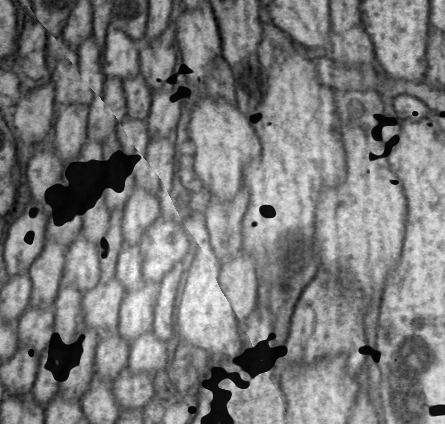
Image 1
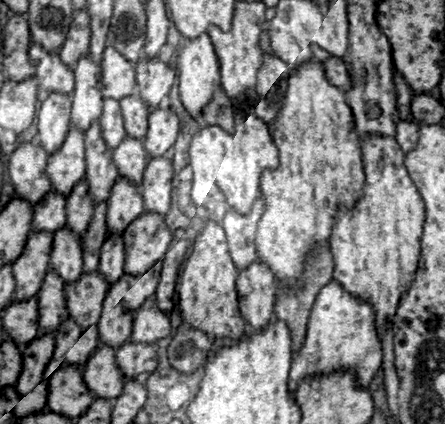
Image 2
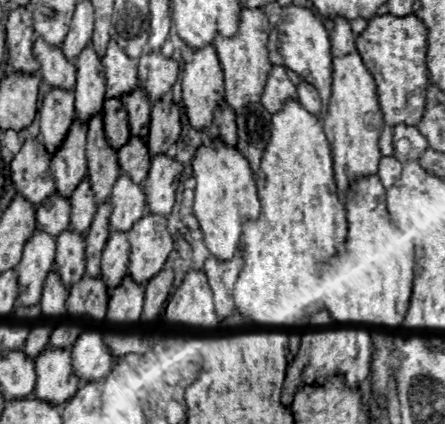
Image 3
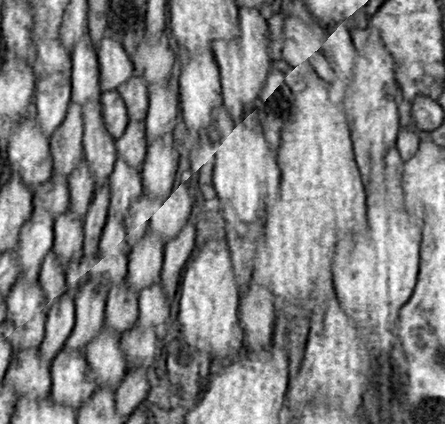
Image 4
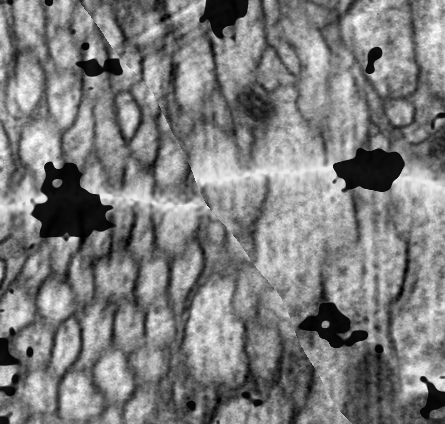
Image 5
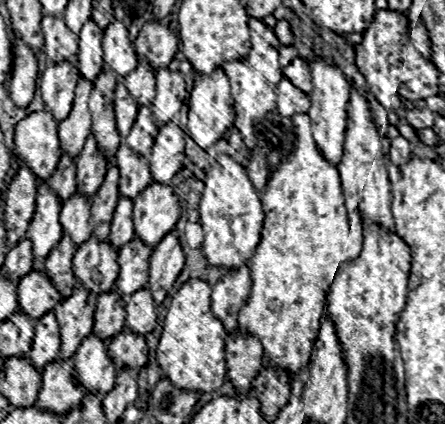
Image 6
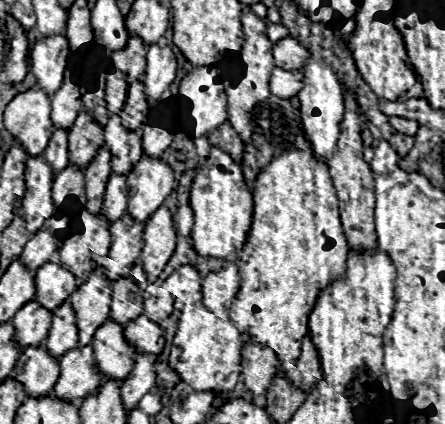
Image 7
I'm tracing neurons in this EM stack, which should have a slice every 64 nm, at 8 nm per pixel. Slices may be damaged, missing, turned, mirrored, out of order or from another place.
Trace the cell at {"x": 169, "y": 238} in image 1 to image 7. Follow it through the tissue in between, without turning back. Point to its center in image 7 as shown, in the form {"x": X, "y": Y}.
{"x": 150, "y": 183}

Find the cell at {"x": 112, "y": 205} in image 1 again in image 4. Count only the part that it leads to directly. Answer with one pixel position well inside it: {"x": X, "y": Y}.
{"x": 100, "y": 153}

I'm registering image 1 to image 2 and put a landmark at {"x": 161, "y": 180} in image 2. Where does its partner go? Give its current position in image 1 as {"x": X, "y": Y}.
{"x": 164, "y": 155}

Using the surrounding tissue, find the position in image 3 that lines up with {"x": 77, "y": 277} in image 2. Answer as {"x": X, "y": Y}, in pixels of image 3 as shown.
{"x": 79, "y": 290}

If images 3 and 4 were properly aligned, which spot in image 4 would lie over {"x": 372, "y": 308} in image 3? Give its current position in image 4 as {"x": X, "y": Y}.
{"x": 379, "y": 285}

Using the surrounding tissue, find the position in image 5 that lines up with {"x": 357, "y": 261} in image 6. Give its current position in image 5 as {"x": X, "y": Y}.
{"x": 353, "y": 259}

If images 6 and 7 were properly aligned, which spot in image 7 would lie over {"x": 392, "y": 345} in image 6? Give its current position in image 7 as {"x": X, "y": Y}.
{"x": 377, "y": 350}

